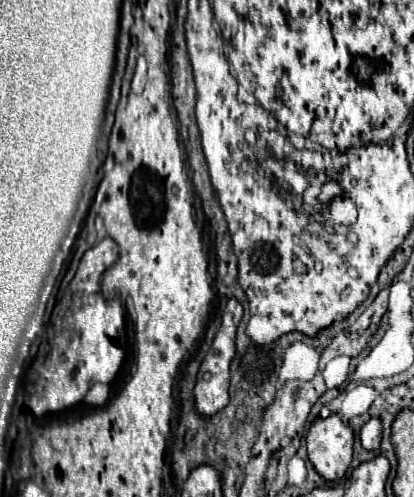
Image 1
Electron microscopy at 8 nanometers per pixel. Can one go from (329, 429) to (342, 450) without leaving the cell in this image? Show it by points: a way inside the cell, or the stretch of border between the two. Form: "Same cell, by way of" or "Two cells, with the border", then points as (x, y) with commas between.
Same cell, by way of (340, 450)

